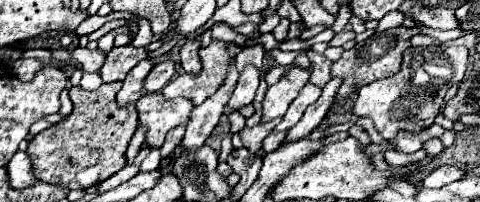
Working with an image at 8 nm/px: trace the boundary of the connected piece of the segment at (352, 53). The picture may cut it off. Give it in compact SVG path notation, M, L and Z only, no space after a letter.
M395 27L395 29L387 29L383 33L375 33L367 41L357 43L353 49L343 51L341 59L335 61L333 69L331 69L331 75L341 77L343 83L341 83L341 87L337 91L335 103L331 105L331 109L327 113L327 121L331 121L331 123L357 123L361 119L361 117L355 117L355 113L353 113L353 105L355 105L355 101L359 97L357 89L363 87L365 83L371 83L373 79L395 75L399 71L403 51L409 47L409 39L413 35L417 35L417 33L419 33L419 29L415 29L415 27L411 27L411 29Z

